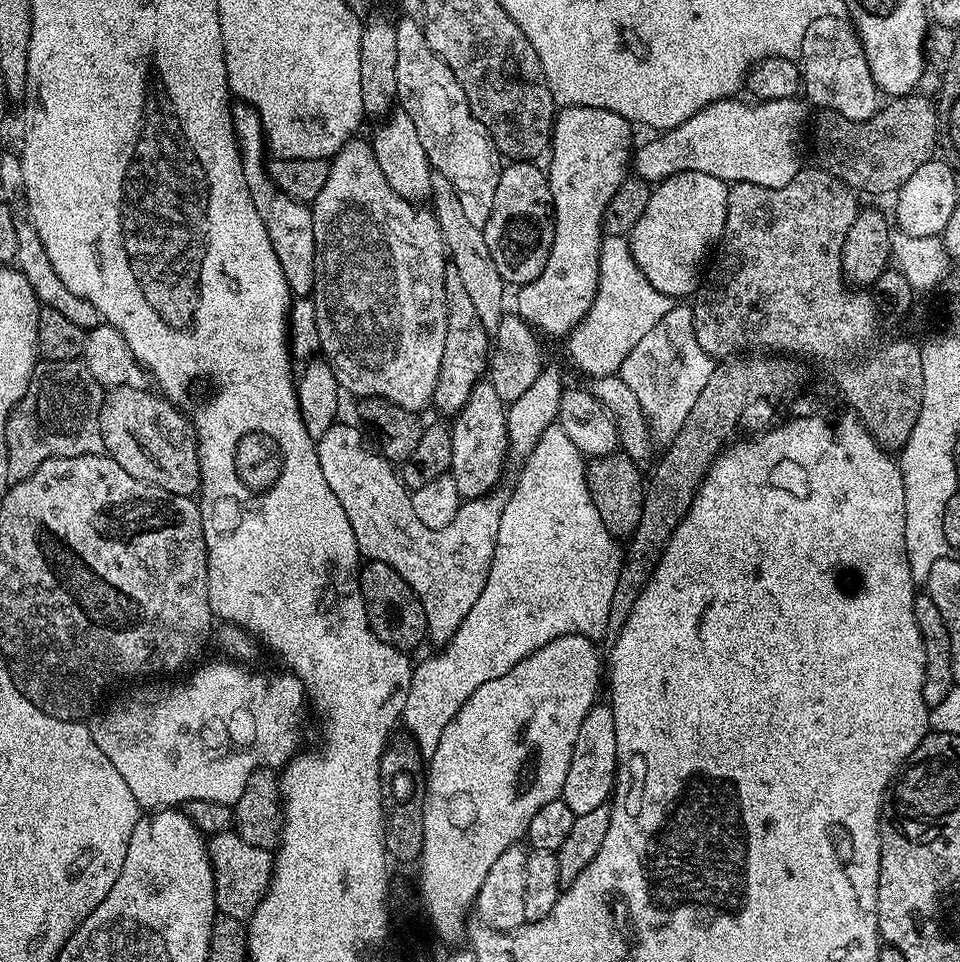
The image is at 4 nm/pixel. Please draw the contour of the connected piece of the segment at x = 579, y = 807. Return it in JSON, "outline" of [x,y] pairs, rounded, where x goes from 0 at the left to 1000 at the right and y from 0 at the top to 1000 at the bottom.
{"outline":[[[622,730],[613,739],[610,746],[606,746],[606,755],[598,771],[598,784],[594,784],[594,800],[590,800],[585,830],[600,849],[634,835],[642,817],[643,788],[644,767],[640,759],[640,742],[632,731]]]}

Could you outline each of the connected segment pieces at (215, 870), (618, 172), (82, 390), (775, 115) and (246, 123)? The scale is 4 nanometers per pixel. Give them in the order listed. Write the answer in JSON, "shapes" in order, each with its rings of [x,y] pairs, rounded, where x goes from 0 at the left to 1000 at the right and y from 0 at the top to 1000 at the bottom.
{"shapes":[[[[242,863],[216,870],[215,876],[221,907],[225,911],[225,943],[228,951],[251,958],[261,956],[265,946],[269,946],[279,927],[279,918],[283,916],[284,887],[277,881],[260,879],[260,875],[252,875],[252,871]]],[[[593,108],[578,117],[573,149],[575,163],[572,164],[571,170],[569,169],[577,235],[573,268],[569,268],[569,277],[565,285],[556,289],[556,293],[541,296],[539,304],[542,305],[538,308],[538,320],[535,320],[536,327],[550,334],[559,346],[568,350],[569,348],[591,350],[616,321],[624,293],[624,264],[629,219],[646,190],[655,182],[656,159],[659,154],[658,134],[650,131],[650,125],[646,125],[646,119],[640,119],[640,114]]],[[[86,373],[51,374],[33,388],[25,413],[13,423],[6,439],[6,493],[9,500],[26,499],[52,476],[103,474],[108,470],[102,439],[109,404],[94,389]]],[[[823,101],[793,104],[782,112],[767,103],[771,102],[738,108],[727,114],[725,125],[698,134],[700,141],[692,141],[688,150],[675,150],[671,158],[660,158],[661,182],[686,189],[711,179],[726,179],[755,189],[781,189],[799,195],[814,195],[828,187],[835,178],[833,136],[838,133],[839,105]]],[[[253,106],[242,108],[242,134],[246,137],[246,151],[250,153],[250,172],[254,178],[258,201],[265,210],[265,218],[269,218],[277,235],[281,256],[285,256],[285,264],[290,266],[290,277],[298,287],[300,302],[308,310],[320,309],[327,297],[329,267],[325,217],[320,211],[300,205],[279,183],[275,132],[260,108]]]]}

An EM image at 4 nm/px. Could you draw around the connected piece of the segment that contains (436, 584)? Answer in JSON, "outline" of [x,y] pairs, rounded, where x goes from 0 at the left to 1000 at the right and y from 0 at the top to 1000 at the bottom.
{"outline":[[[351,439],[346,442],[344,447],[340,447],[340,451],[335,451],[329,457],[329,471],[331,472],[331,484],[335,484],[335,494],[340,496],[340,501],[344,504],[344,509],[348,509],[352,522],[356,522],[356,530],[360,530],[360,538],[365,538],[365,548],[369,550],[369,559],[373,563],[373,572],[376,579],[380,583],[393,582],[394,584],[402,584],[406,588],[410,588],[410,593],[415,593],[415,597],[419,597],[419,601],[423,601],[423,605],[427,609],[427,613],[431,613],[431,617],[440,626],[440,634],[444,634],[444,642],[446,643],[446,660],[447,666],[451,665],[454,672],[461,672],[467,668],[467,664],[477,655],[477,651],[481,651],[481,642],[485,642],[485,638],[490,638],[494,626],[498,626],[498,617],[502,617],[502,609],[506,609],[506,601],[510,597],[510,588],[515,580],[515,568],[519,559],[519,543],[523,543],[523,530],[529,521],[529,511],[523,509],[514,509],[506,516],[496,516],[493,520],[483,520],[479,525],[477,534],[473,538],[473,543],[469,543],[469,547],[460,547],[459,549],[449,549],[448,547],[440,547],[440,543],[435,543],[435,534],[431,534],[431,526],[426,508],[422,507],[421,502],[417,500],[414,488],[409,485],[405,479],[401,478],[395,469],[379,466],[379,457],[375,454],[375,449],[371,445],[361,445],[357,439]]]}

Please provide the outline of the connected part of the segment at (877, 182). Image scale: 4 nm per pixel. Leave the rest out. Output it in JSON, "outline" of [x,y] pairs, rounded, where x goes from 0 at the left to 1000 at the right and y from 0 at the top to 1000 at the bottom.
{"outline":[[[957,99],[928,103],[915,112],[911,120],[902,125],[881,124],[871,115],[855,113],[850,119],[852,121],[848,127],[848,156],[853,174],[896,202],[902,200],[928,203],[935,200],[949,181],[952,181],[953,177],[965,167],[972,165],[975,160],[971,154],[975,150],[975,141],[977,146],[977,121],[972,111],[969,113],[966,102]]]}

